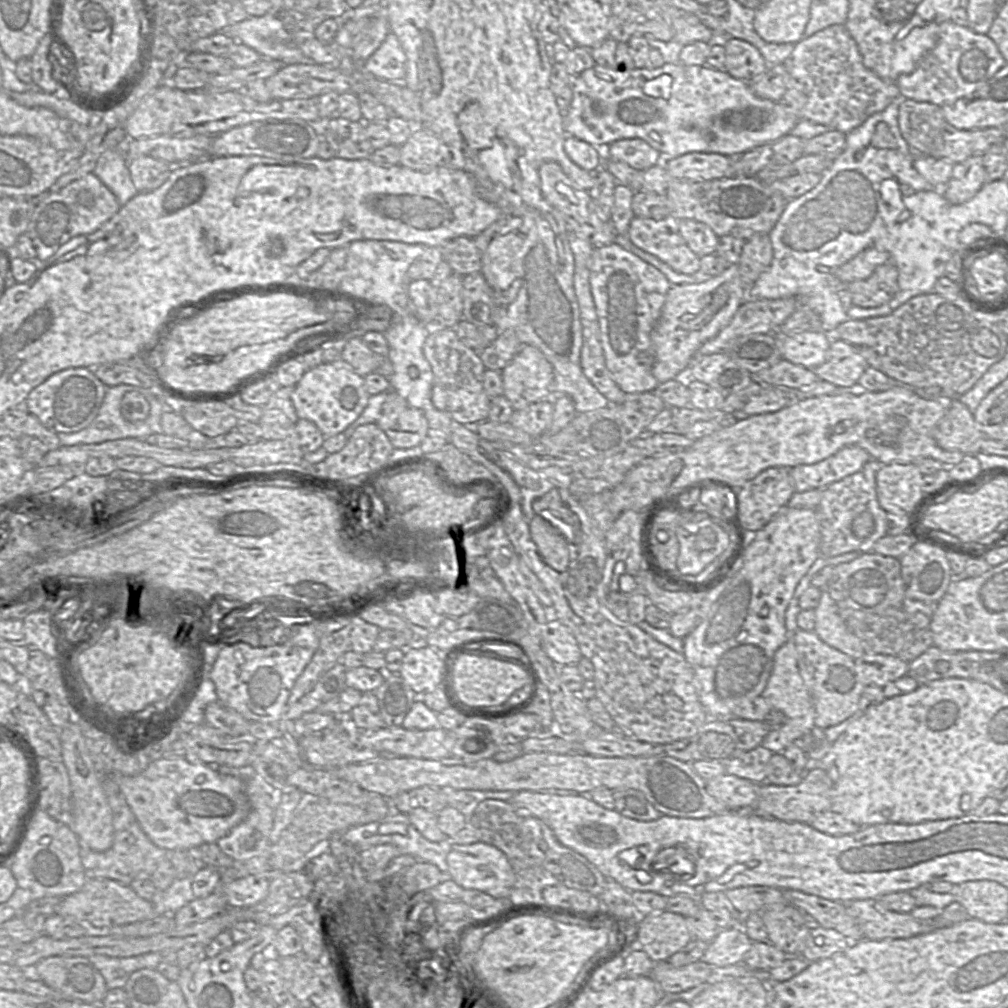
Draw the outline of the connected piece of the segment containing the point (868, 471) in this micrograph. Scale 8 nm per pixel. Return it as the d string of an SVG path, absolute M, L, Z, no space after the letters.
M871 458L856 473L834 482L822 490L820 504L816 508L820 525L820 555L835 557L848 552L870 552L874 544L887 535L888 513L877 498L876 476L883 465Z

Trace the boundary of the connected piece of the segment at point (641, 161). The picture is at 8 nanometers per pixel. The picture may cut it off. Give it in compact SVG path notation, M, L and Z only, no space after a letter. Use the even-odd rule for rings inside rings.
M627 138L609 146L609 158L625 162L632 168L645 171L662 161L662 154L643 139Z

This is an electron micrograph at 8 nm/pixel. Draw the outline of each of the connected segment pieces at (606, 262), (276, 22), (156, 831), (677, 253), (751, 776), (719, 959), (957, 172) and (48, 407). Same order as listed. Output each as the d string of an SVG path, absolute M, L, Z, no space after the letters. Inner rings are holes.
M616 242L603 247L595 247L593 250L590 259L590 288L600 327L600 341L606 368L613 381L624 393L652 392L659 385L652 374L654 355L650 333L661 315L671 286L660 270Z
M266 13L251 16L216 33L222 33L234 41L240 41L257 51L262 58L282 61L285 65L315 64L306 57L282 24L282 19Z
M160 758L135 776L103 774L118 785L141 829L156 846L167 851L188 850L216 843L243 821L250 811L244 782L217 771L218 766L191 764L185 759Z
M673 214L660 220L634 217L627 235L641 250L656 256L674 271L692 275L700 271L700 257L687 245Z
M762 745L733 758L725 766L726 773L748 779L754 783L767 782L767 765L772 752Z
M732 925L719 931L709 943L702 961L711 966L726 967L743 964L744 955L750 950L753 941L740 925Z
M977 155L956 163L949 182L941 190L949 203L957 205L973 198L986 182L983 155Z
M68 368L49 376L35 387L23 407L49 430L74 433L88 427L97 416L106 394L106 386L88 368Z

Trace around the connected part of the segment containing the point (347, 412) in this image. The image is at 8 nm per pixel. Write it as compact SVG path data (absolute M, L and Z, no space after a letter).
M343 359L305 371L294 386L291 400L299 419L312 421L325 437L343 432L362 413L369 399L364 377L358 375Z

